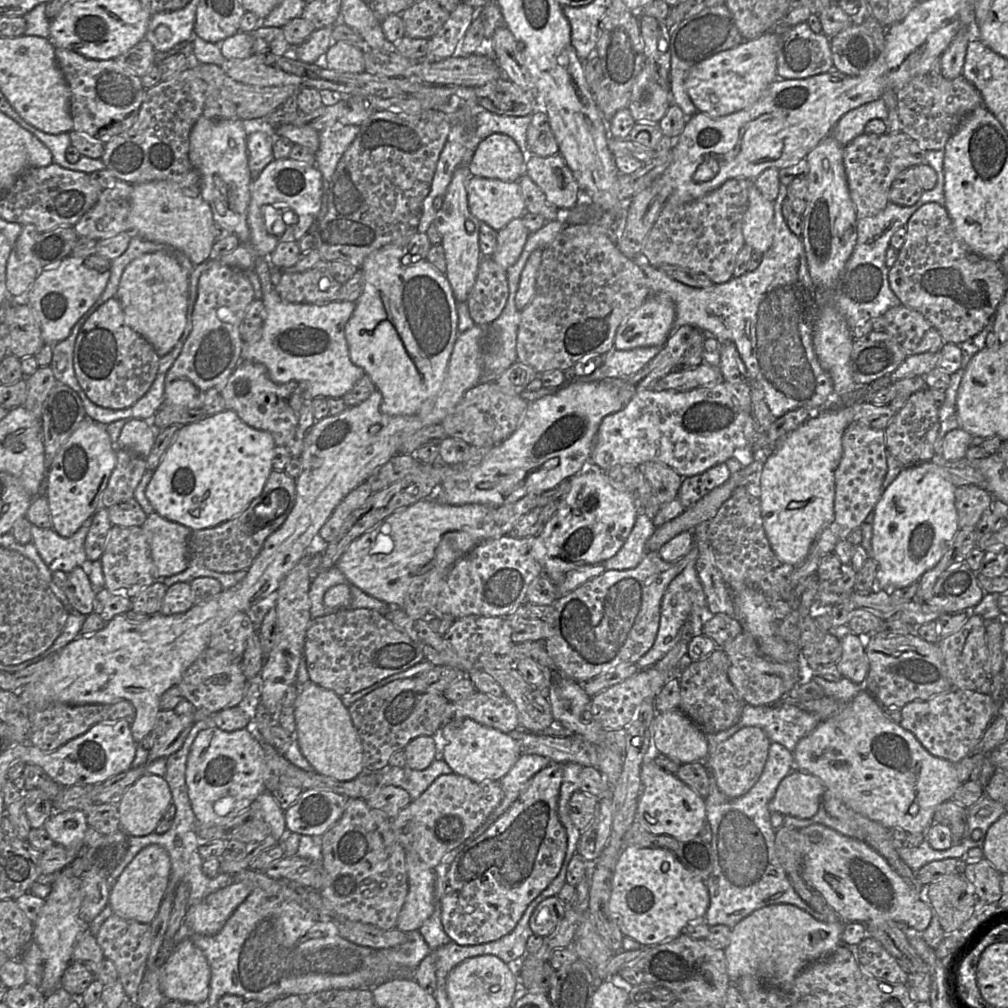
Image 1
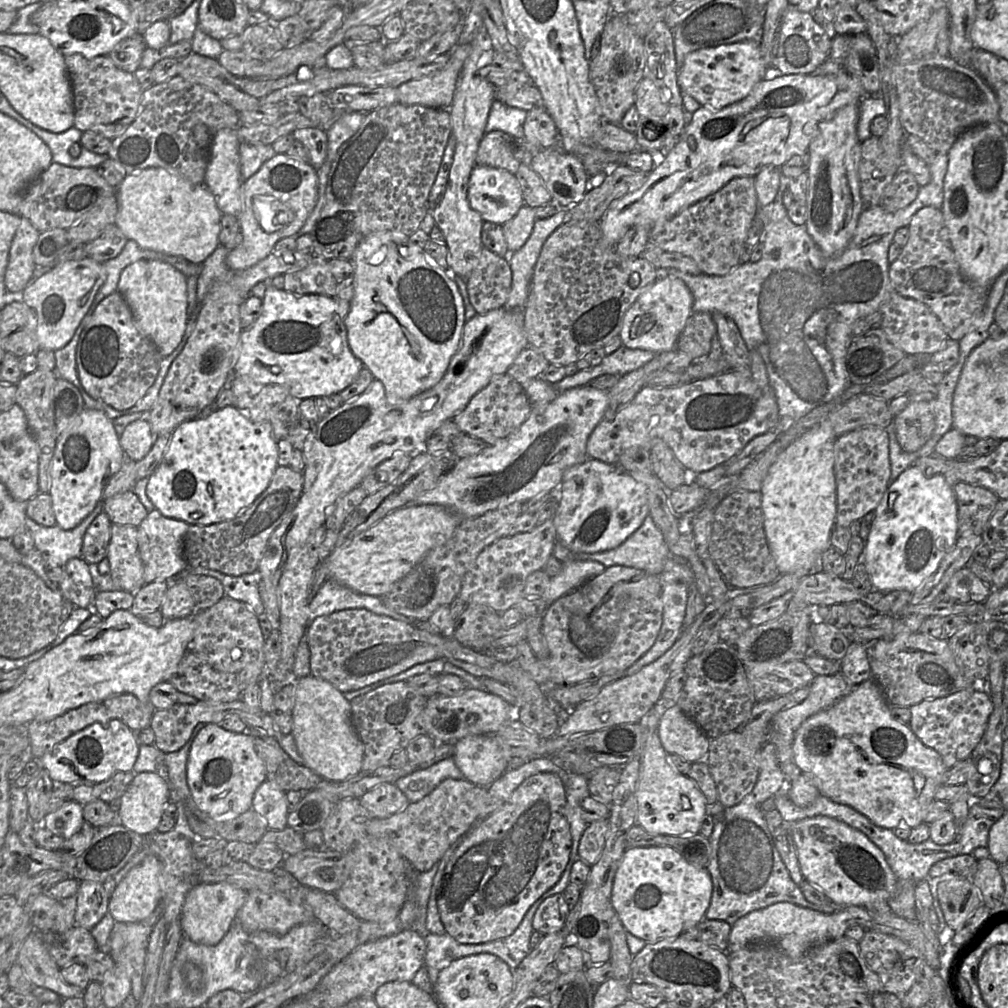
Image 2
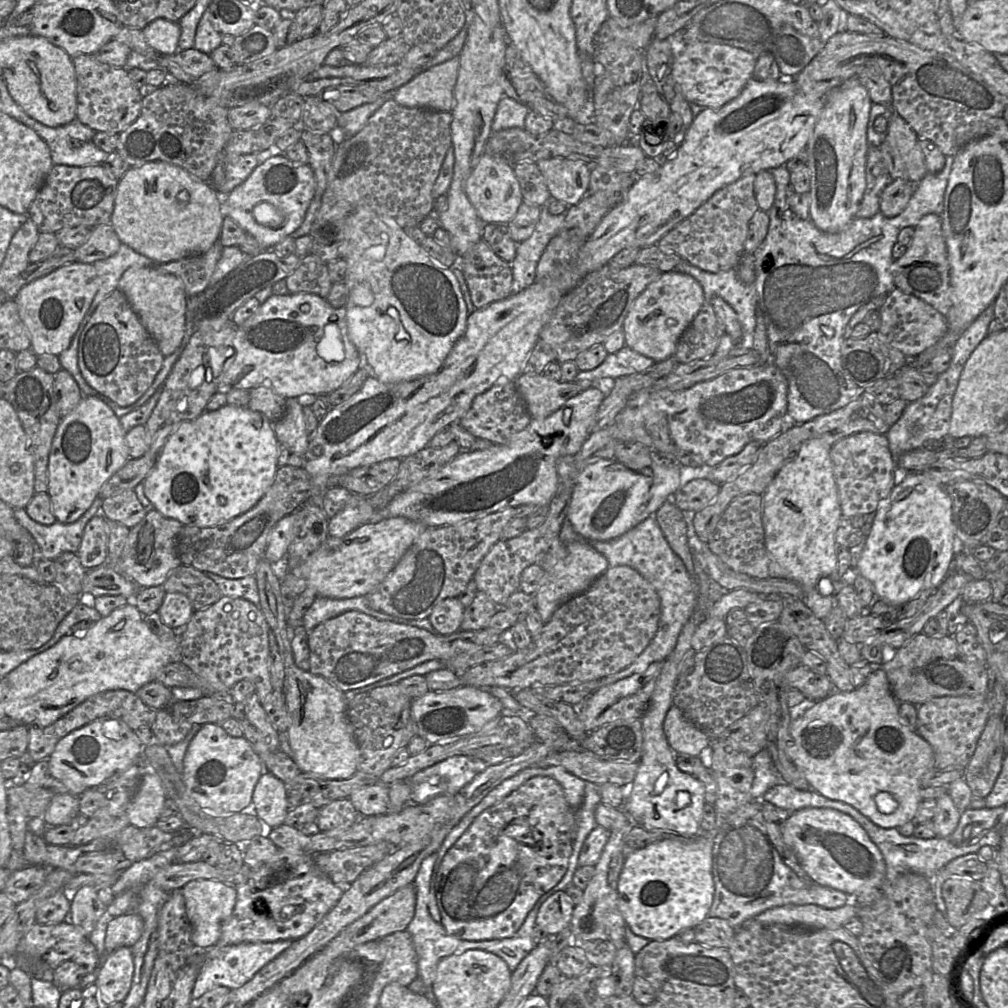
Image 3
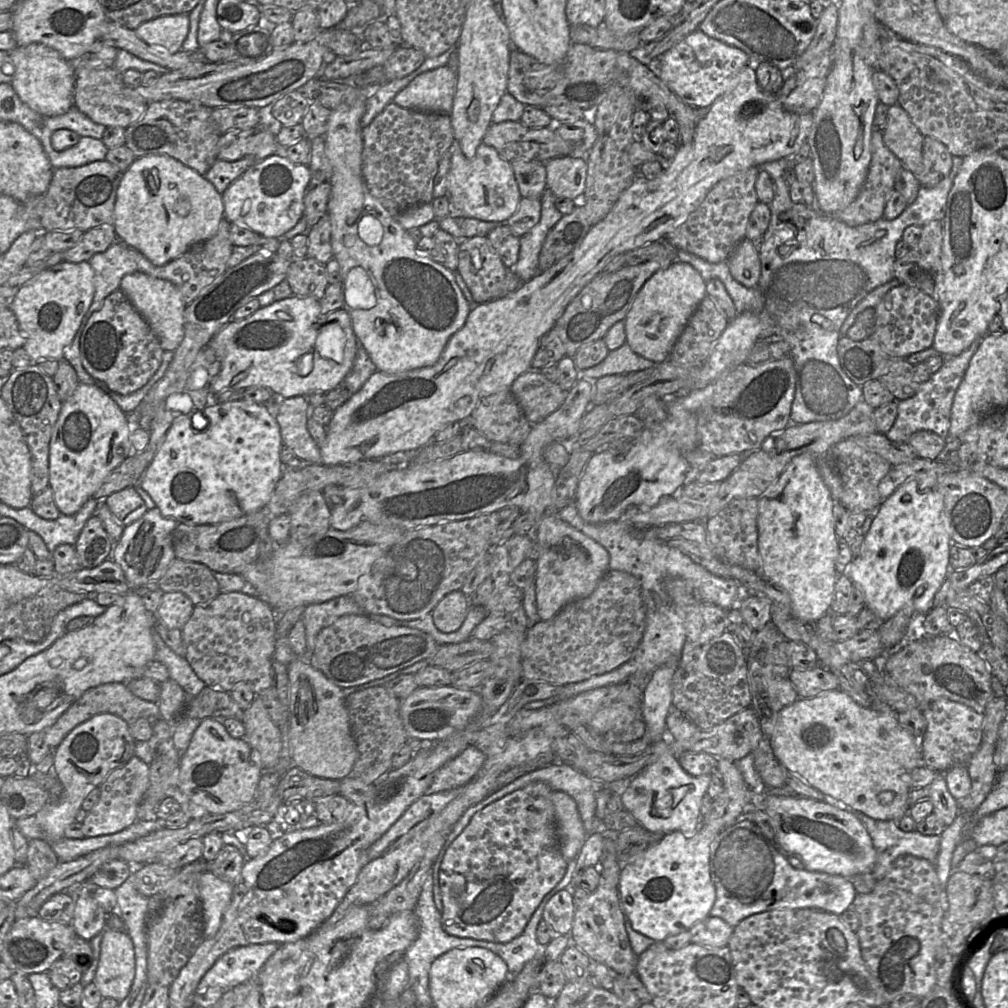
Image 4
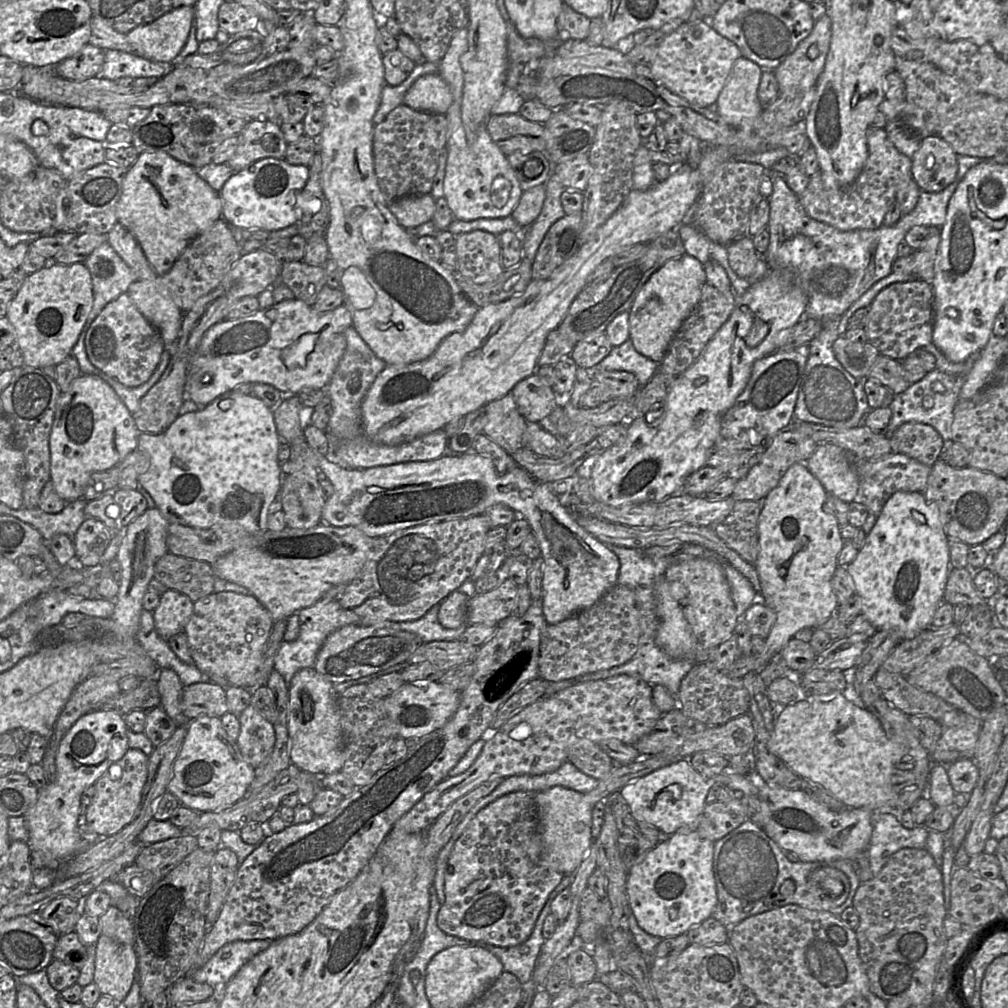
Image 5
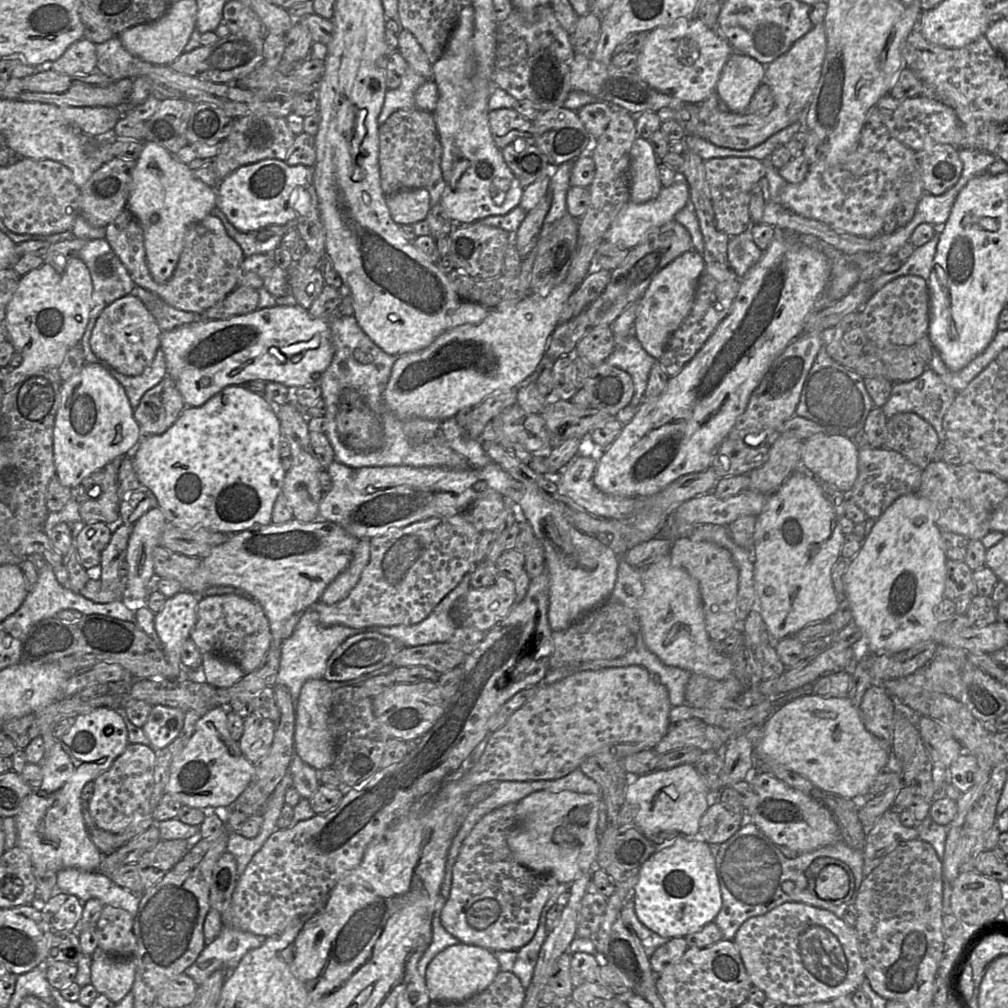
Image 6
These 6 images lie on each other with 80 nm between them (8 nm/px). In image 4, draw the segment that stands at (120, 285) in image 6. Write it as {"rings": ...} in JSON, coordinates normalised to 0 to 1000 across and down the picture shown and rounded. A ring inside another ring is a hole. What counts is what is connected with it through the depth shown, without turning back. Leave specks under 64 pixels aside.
{"rings":[[[114,239],[103,250],[95,251],[87,259],[93,268],[94,291],[92,299],[84,312],[88,313],[86,318],[90,313],[101,304],[104,296],[107,293],[109,293],[114,288],[118,288],[119,280],[124,273],[137,269],[135,251],[139,250],[126,244],[120,239]]]}

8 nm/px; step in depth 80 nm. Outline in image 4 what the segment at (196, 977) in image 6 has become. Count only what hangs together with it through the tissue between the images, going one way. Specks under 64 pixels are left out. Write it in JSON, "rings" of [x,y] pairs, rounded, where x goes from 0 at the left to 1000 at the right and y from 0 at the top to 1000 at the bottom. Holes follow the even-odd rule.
{"rings":[[[274,935],[237,938],[221,946],[199,970],[194,984],[203,985],[206,979],[229,981],[248,971],[276,942]]]}

